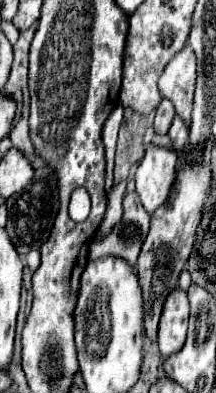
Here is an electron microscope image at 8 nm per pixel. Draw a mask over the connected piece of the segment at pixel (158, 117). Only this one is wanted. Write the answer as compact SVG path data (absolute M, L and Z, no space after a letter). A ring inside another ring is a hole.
M163 99L161 105L159 105L157 111L155 111L155 123L153 123L155 133L159 133L159 135L167 135L173 117L175 117L175 109L173 109L173 105L171 105L167 99Z

